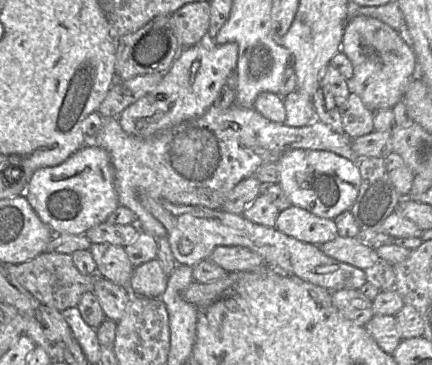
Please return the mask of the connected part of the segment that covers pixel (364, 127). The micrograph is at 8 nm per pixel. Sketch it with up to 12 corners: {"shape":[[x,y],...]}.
{"shape":[[351,92],[338,107],[351,139],[374,131],[373,111]]}

